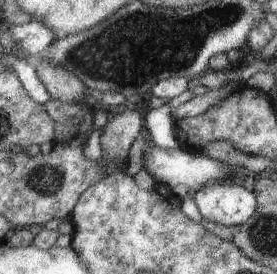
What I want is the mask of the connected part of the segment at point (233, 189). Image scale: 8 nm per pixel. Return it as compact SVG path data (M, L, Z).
M208 183L203 188L192 190L189 196L203 219L223 226L241 224L257 206L255 194L240 185Z

